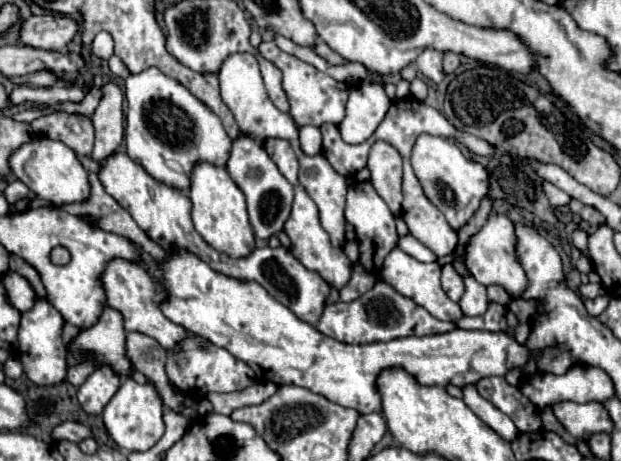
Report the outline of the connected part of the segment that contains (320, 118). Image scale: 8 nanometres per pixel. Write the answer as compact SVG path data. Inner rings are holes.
M262 42L258 46L258 52L270 60L274 66L282 72L282 88L290 102L290 116L298 126L322 126L326 122L340 124L346 114L346 100L348 100L348 84L334 80L332 76L316 70L314 66L298 60L296 56L290 56L282 52L274 42Z

